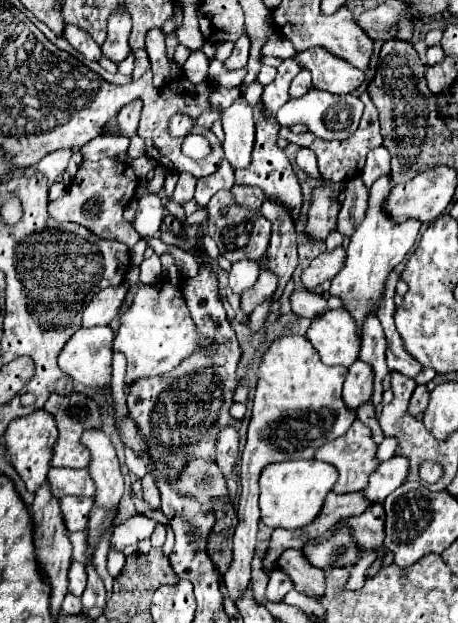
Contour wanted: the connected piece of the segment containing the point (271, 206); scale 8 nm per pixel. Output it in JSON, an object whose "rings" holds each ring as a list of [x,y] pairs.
{"rings":[[[265,200],[261,206],[261,214],[273,224],[271,244],[267,248],[269,264],[267,268],[279,274],[279,282],[283,286],[291,280],[291,274],[297,266],[297,232],[291,216],[283,206],[275,206],[275,202]]]}

